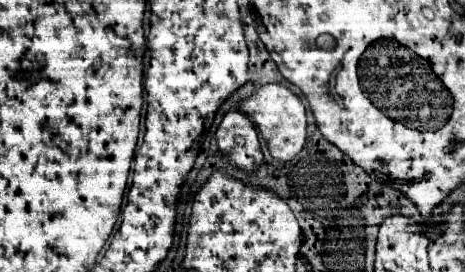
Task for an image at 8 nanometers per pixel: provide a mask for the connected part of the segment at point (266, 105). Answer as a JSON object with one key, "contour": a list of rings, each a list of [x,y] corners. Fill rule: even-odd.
{"contour":[[[264,85],[250,99],[242,101],[240,109],[248,115],[252,123],[256,123],[274,159],[288,163],[294,155],[302,151],[306,143],[306,109],[290,89],[282,85]]]}

